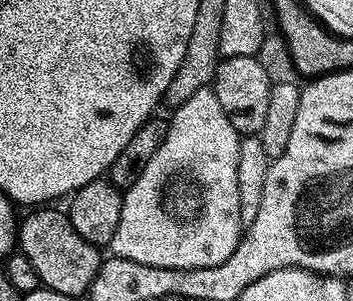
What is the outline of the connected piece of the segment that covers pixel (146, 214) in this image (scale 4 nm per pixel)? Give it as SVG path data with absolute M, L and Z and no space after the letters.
M206 87L194 92L190 99L185 99L185 103L174 106L172 117L167 121L167 134L162 143L157 147L153 159L145 163L145 171L123 193L121 203L121 223L117 223L117 231L113 231L109 249L114 256L121 259L133 259L137 263L145 263L149 267L165 267L166 269L208 269L217 267L229 259L229 255L235 253L235 248L239 246L241 236L241 195L237 195L237 151L241 134L235 129L233 123L225 115L225 107L221 107L221 102L217 100L214 88Z

